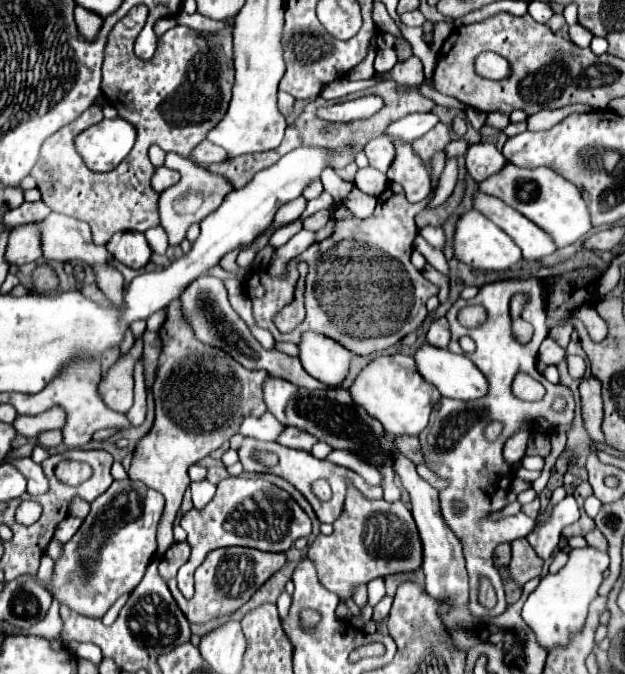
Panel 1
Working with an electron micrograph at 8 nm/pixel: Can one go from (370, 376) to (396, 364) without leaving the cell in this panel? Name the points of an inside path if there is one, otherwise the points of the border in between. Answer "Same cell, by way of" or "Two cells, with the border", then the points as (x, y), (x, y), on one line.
Same cell, by way of (383, 372)

